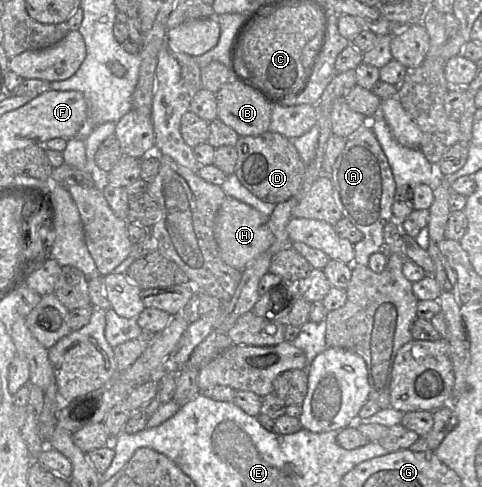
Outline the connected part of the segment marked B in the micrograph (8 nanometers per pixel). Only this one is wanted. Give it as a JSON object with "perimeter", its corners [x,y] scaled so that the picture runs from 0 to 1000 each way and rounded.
{"perimeter":[[[488,164],[448,189],[452,244],[498,281],[558,271],[566,218],[515,177]]]}

